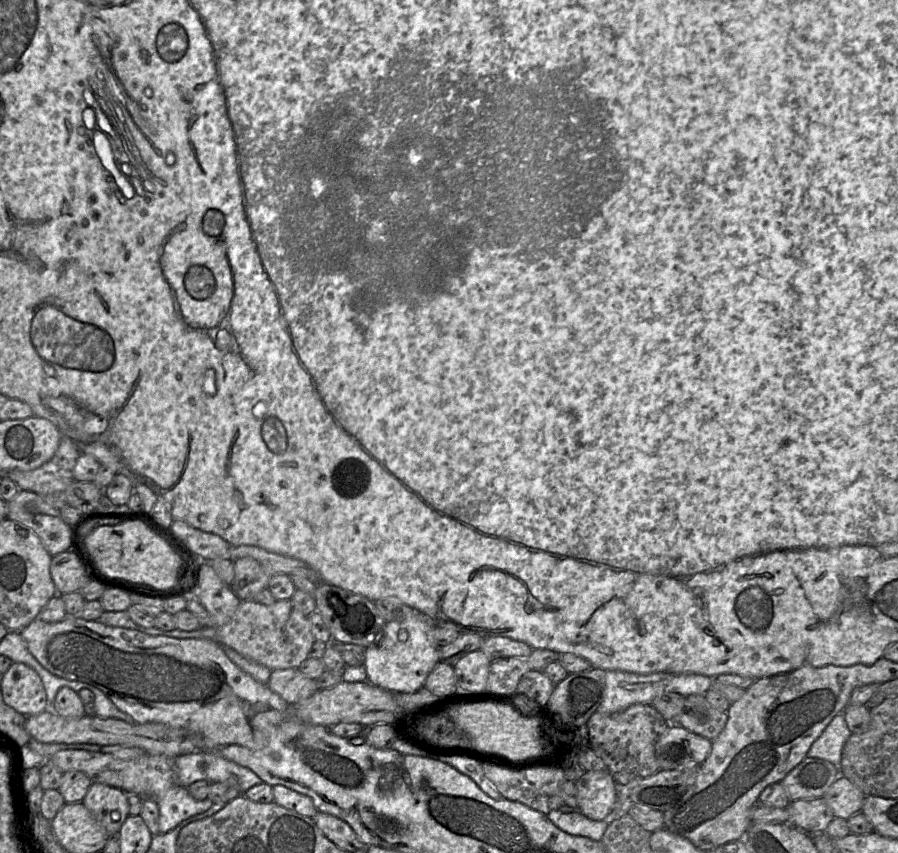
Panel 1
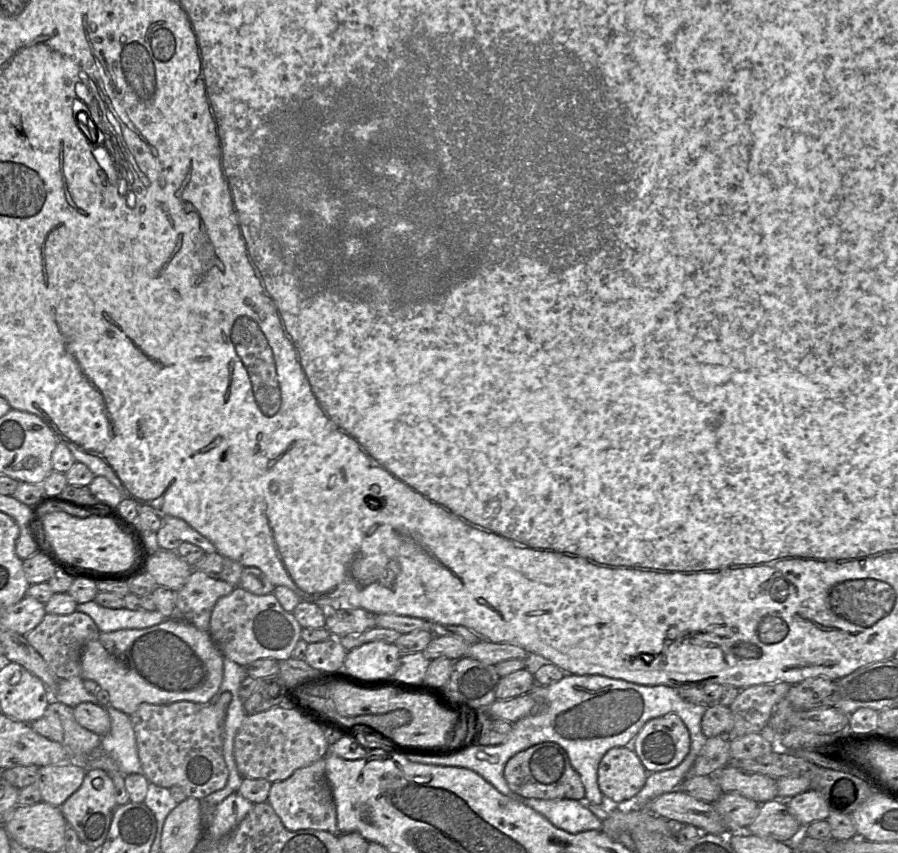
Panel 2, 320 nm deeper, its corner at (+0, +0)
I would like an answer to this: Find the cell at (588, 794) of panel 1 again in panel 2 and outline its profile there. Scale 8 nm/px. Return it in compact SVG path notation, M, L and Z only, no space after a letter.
M631 746L608 750L600 760L597 783L615 804L632 799L645 784L648 772Z

